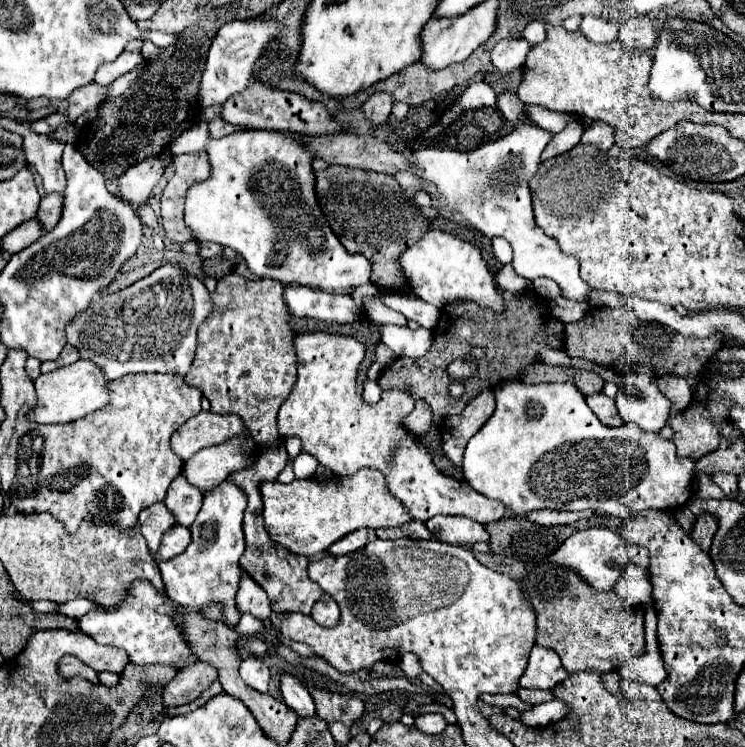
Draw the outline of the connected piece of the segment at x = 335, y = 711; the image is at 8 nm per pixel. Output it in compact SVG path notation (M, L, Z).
M309 689L309 691L317 705L317 717L321 717L327 723L339 721L347 727L353 727L365 713L363 701L353 695L339 695L323 689Z

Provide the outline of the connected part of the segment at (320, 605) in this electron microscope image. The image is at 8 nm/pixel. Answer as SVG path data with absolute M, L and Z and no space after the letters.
M323 595L323 599L315 603L315 609L311 611L311 617L321 627L335 627L339 623L339 607L333 601L331 595Z

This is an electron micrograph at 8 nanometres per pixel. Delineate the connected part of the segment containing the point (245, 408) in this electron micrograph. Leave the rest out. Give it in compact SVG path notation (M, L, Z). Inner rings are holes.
M229 273L217 279L217 289L211 293L213 313L201 323L197 333L195 361L185 375L185 383L197 387L203 397L209 399L213 413L237 413L259 447L267 447L279 439L277 411L291 393L297 379L297 359L293 347L293 329L289 327L289 311L283 301L283 285L275 279L245 279L237 273Z

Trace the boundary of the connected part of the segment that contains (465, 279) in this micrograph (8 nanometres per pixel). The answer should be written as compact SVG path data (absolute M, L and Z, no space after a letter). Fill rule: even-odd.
M427 231L417 243L399 255L397 267L409 281L415 295L439 309L457 301L475 301L493 313L505 311L505 299L495 291L493 277L481 257L481 251L453 235Z

